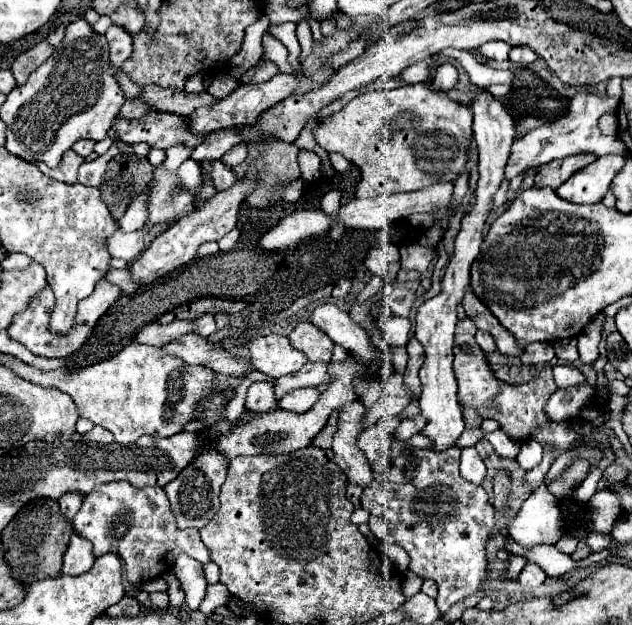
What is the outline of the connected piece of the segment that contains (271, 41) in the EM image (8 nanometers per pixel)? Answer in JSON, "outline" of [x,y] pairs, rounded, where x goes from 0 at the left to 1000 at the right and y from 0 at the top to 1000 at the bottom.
{"outline":[[[426,51],[416,54],[416,90],[419,96],[432,96],[445,115],[470,118],[470,112],[464,112],[454,99],[454,77],[441,64],[435,64],[435,58],[429,58]]]}

